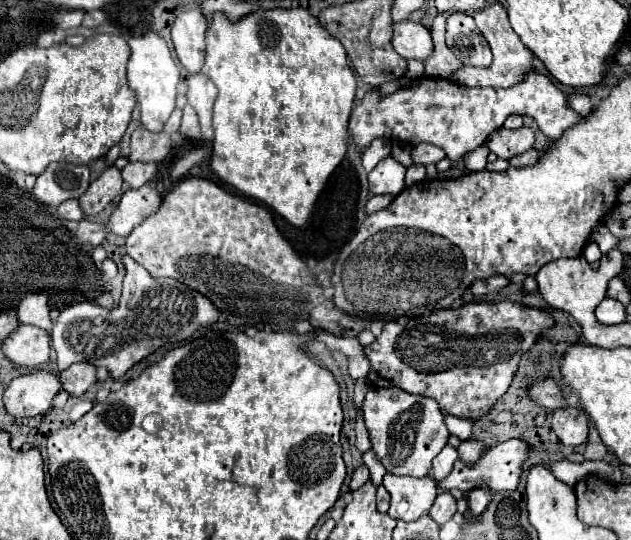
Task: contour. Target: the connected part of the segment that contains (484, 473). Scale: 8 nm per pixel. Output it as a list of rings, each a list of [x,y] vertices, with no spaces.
[[[510,438],[506,442],[500,442],[496,446],[486,448],[486,456],[478,460],[478,464],[462,464],[462,460],[456,460],[450,476],[442,480],[442,490],[460,490],[460,492],[470,492],[478,486],[490,488],[490,490],[514,490],[518,486],[520,474],[522,474],[522,464],[528,458],[528,446],[526,442],[518,438]]]

